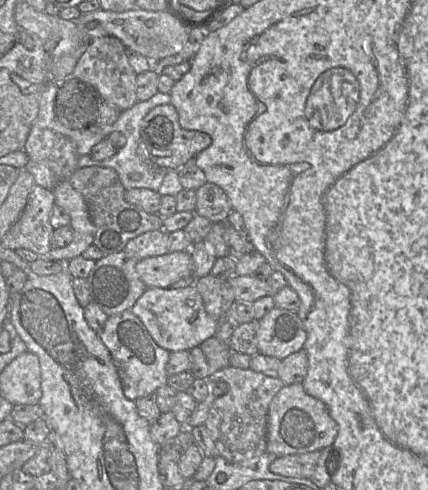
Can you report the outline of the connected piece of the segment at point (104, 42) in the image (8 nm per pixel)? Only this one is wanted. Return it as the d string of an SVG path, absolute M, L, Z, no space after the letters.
M112 36L92 38L72 73L73 78L93 86L103 100L121 112L128 110L138 102L137 75L129 64L128 49L118 38Z

